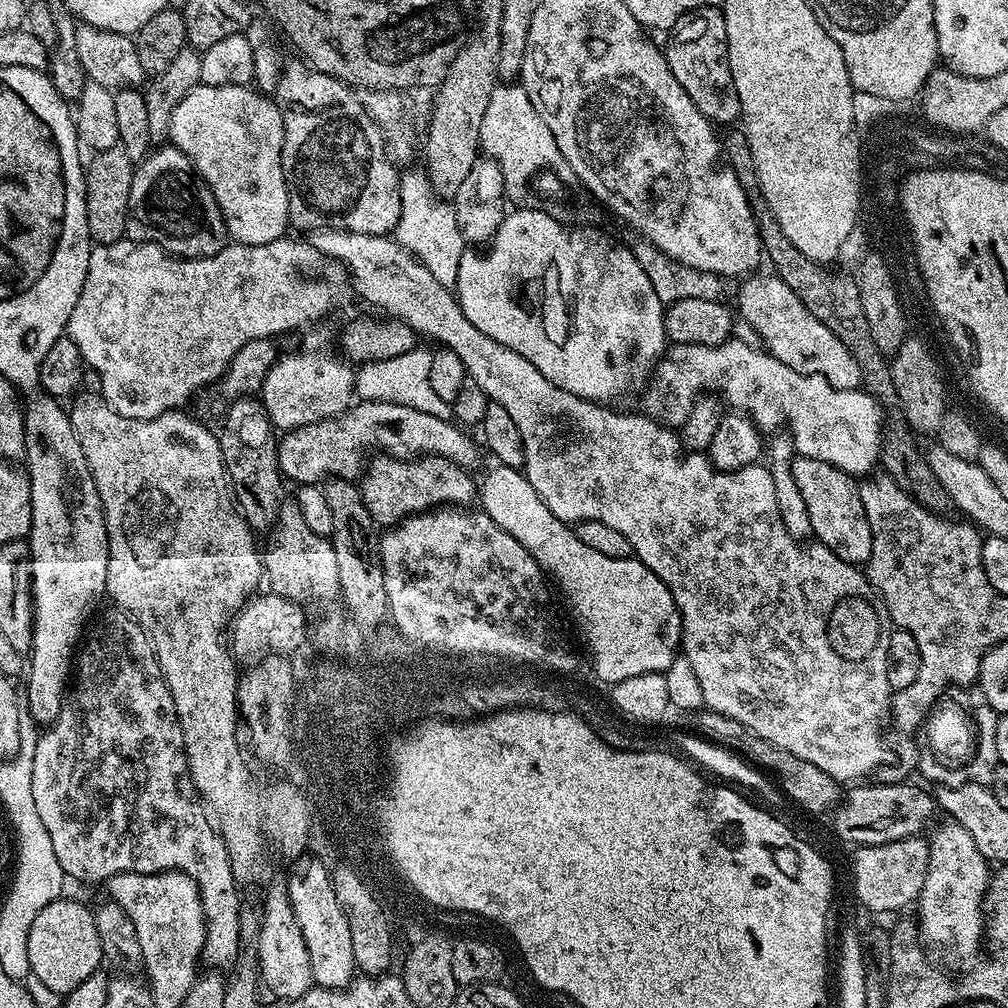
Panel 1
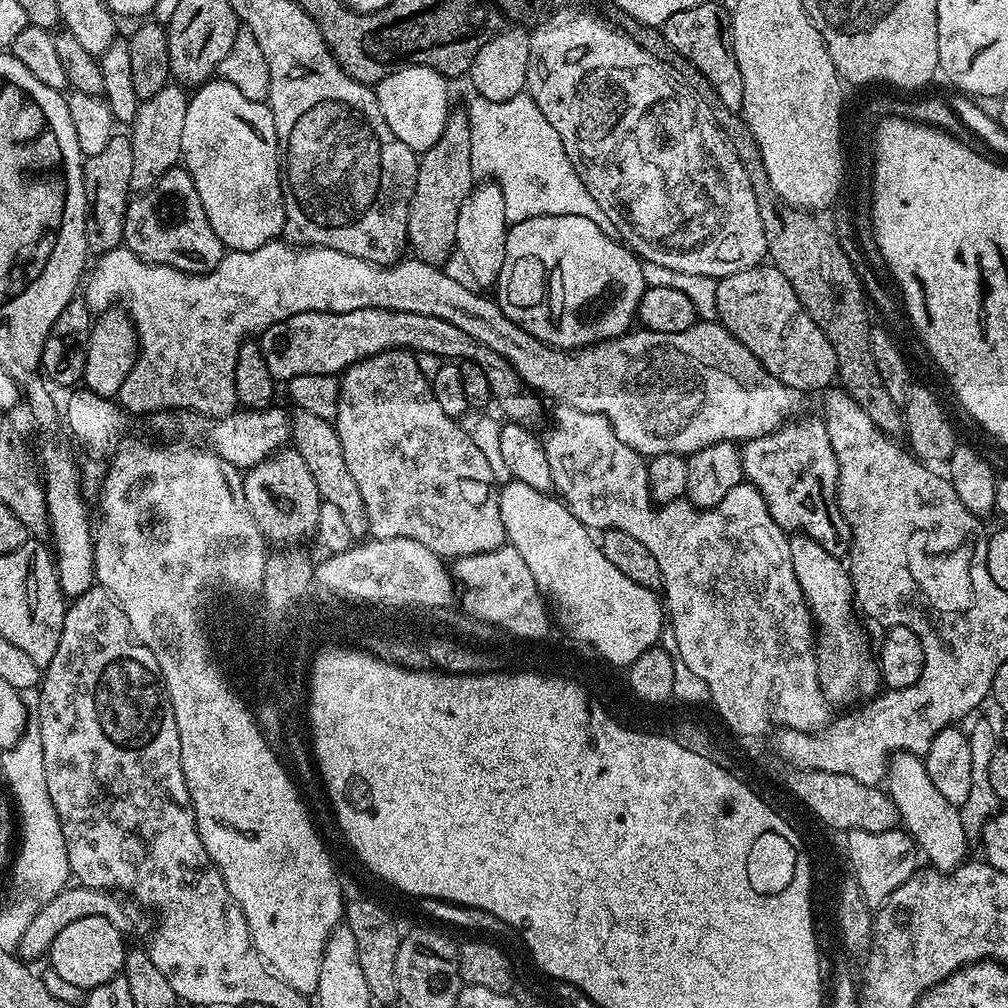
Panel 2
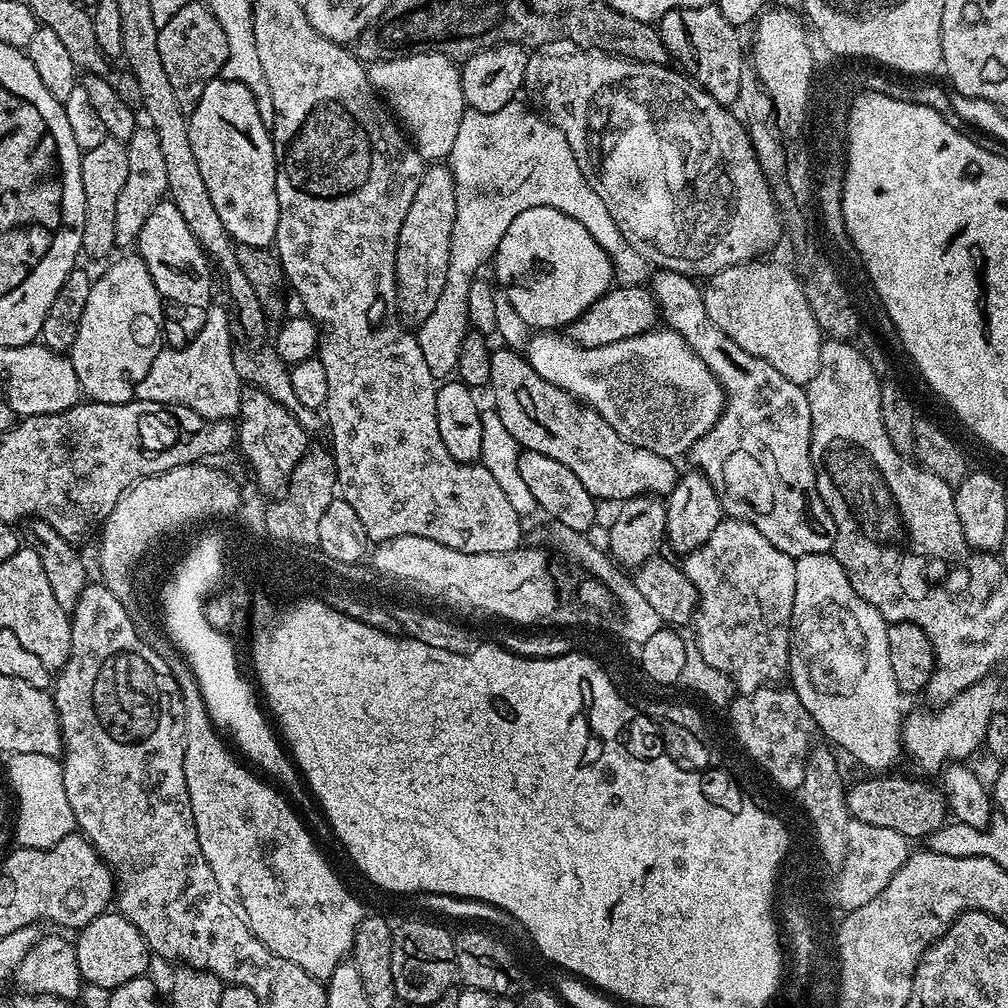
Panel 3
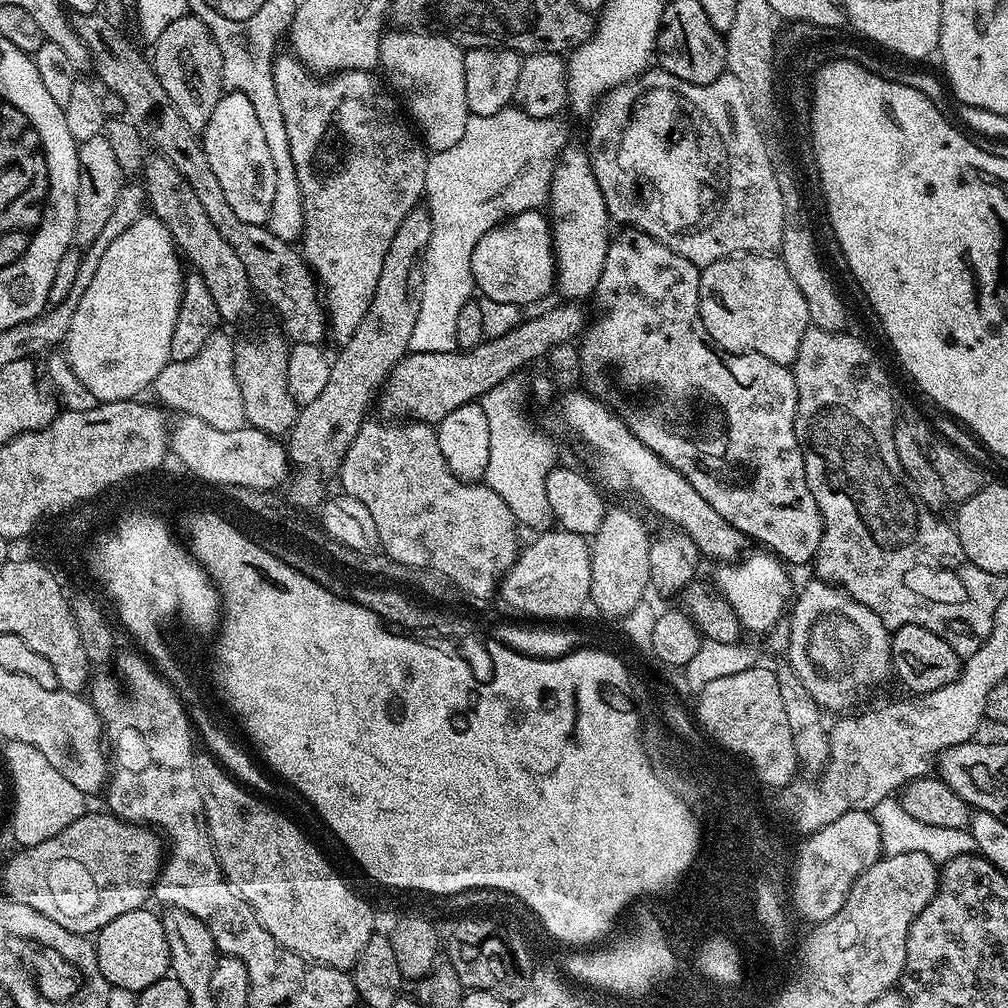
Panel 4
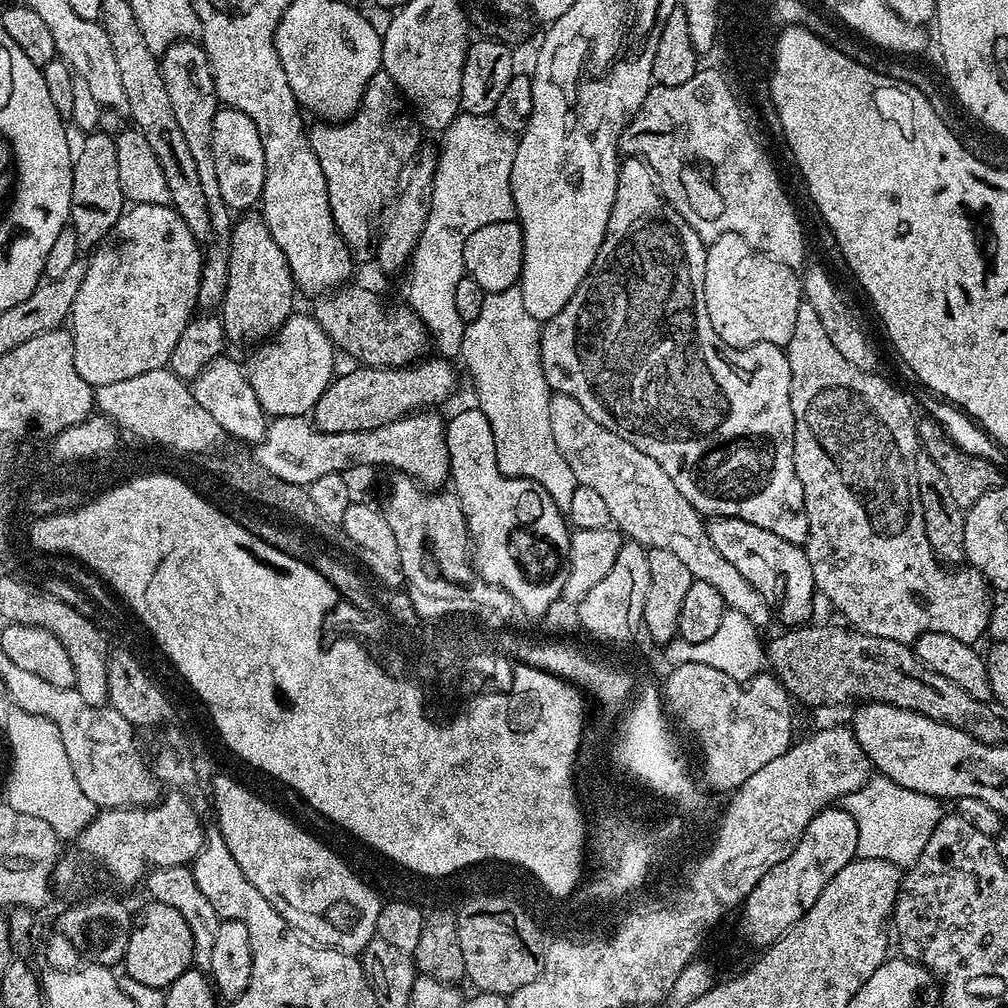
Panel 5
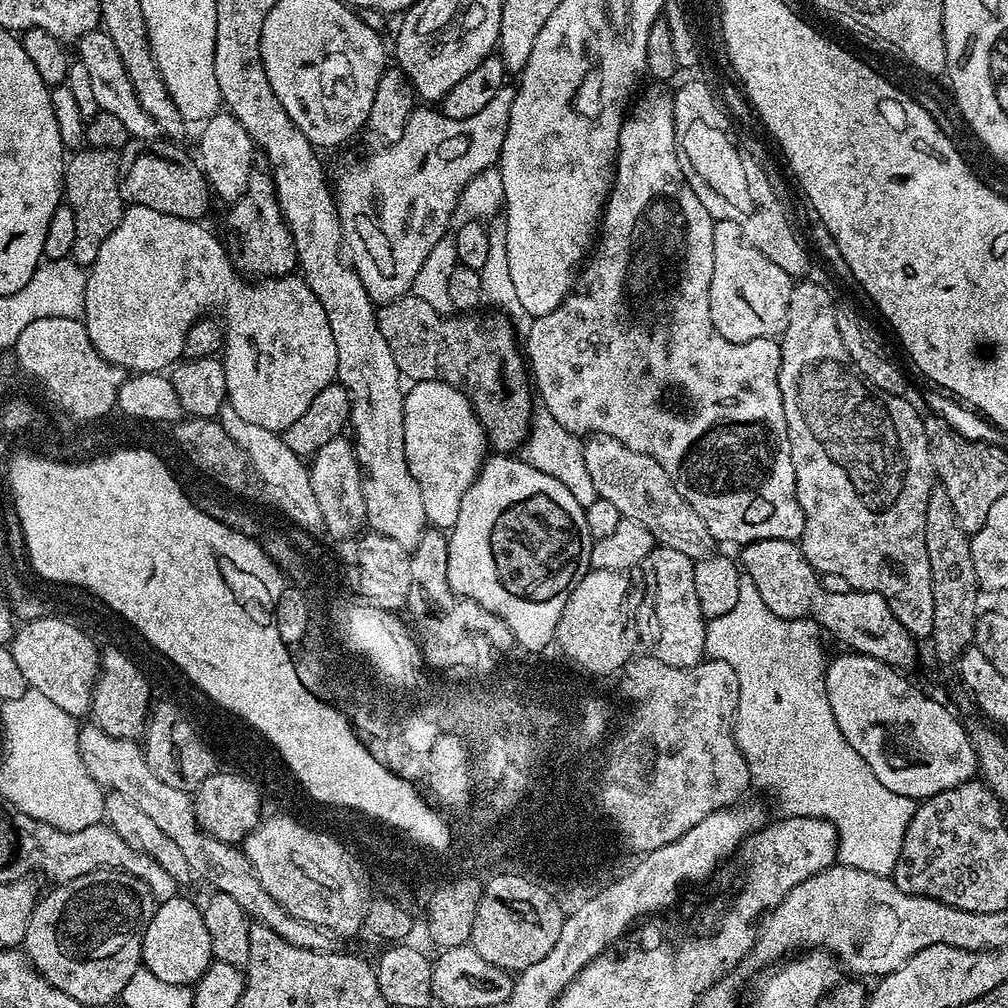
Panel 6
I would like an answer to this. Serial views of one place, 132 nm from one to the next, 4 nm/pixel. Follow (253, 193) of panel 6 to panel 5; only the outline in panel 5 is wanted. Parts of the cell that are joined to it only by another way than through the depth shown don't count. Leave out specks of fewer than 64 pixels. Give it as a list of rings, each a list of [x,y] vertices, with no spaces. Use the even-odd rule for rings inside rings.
[[[252,214],[241,215],[244,217],[241,220],[239,217],[232,225],[228,289],[218,309],[225,337],[236,344],[271,337],[284,325],[286,318],[293,315],[292,299],[298,296],[286,254],[282,254],[282,246],[274,242],[263,215],[248,215]]]

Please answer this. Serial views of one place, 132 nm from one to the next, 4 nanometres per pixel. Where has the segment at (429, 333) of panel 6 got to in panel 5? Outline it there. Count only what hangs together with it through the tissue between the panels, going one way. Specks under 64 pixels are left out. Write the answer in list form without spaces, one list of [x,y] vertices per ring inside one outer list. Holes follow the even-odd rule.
[[[352,286],[341,287],[335,294],[321,295],[315,301],[316,321],[337,349],[348,348],[356,362],[369,368],[406,368],[429,355],[428,328],[407,303],[388,308],[378,293],[368,288],[348,287]]]

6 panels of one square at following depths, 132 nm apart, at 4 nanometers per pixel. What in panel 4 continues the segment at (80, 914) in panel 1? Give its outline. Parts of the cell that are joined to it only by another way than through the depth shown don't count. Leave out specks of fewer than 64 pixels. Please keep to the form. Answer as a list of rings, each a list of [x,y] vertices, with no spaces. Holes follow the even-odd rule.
[[[147,907],[130,910],[130,914],[121,914],[114,922],[106,922],[106,926],[95,933],[96,957],[98,970],[102,970],[102,978],[113,988],[130,990],[139,994],[146,986],[154,986],[162,977],[169,975],[170,946],[166,942],[166,930],[163,919]]]

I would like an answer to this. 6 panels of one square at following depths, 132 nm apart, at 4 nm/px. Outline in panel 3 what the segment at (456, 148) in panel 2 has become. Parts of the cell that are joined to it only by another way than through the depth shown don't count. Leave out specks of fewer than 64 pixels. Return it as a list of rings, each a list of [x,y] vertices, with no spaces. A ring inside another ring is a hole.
[[[440,162],[429,163],[422,174],[422,182],[418,182],[414,202],[410,202],[410,210],[406,210],[402,230],[398,230],[396,247],[396,307],[405,321],[413,320],[413,325],[418,326],[430,318],[438,298],[442,298],[442,286],[446,286],[446,270],[450,266],[450,238],[454,230],[455,213],[456,187],[451,168]]]

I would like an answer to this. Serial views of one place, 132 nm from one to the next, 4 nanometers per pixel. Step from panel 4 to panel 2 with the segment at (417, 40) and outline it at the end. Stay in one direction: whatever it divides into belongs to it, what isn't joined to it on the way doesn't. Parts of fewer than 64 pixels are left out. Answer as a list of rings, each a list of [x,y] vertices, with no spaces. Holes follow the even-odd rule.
[[[405,64],[393,67],[386,78],[374,85],[378,98],[378,110],[382,110],[382,118],[386,118],[386,126],[394,130],[394,138],[398,142],[406,142],[410,150],[422,154],[442,138],[442,130],[448,121],[450,105],[448,105],[449,81],[438,70],[421,64]]]

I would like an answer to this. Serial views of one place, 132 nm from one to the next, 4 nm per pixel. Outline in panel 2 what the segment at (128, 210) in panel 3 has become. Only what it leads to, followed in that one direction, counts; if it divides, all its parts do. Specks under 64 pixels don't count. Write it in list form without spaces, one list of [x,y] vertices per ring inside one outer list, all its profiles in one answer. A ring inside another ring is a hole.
[[[169,82],[165,88],[158,90],[154,98],[140,102],[140,109],[134,122],[130,125],[130,151],[132,151],[132,173],[130,186],[132,192],[139,194],[150,190],[166,170],[177,167],[182,157],[182,126],[186,126],[186,110],[189,93],[181,85]]]

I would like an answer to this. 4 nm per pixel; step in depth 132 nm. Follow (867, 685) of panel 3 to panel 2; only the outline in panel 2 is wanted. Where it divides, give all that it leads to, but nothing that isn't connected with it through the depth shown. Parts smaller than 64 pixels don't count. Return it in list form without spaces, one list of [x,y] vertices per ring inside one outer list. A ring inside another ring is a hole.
[[[789,535],[788,545],[794,562],[794,578],[798,578],[798,586],[802,586],[802,594],[812,612],[816,665],[824,697],[833,705],[848,704],[859,692],[864,698],[871,697],[881,679],[873,653],[872,656],[868,653],[868,640],[860,629],[861,617],[854,603],[852,577],[848,575],[845,561],[834,554],[826,554],[809,536]],[[909,752],[895,753],[888,762],[886,791],[899,810],[903,831],[915,840],[917,849],[931,867],[940,872],[952,872],[965,863],[970,837],[962,826],[959,807],[946,802],[946,797],[930,782],[921,757]]]

